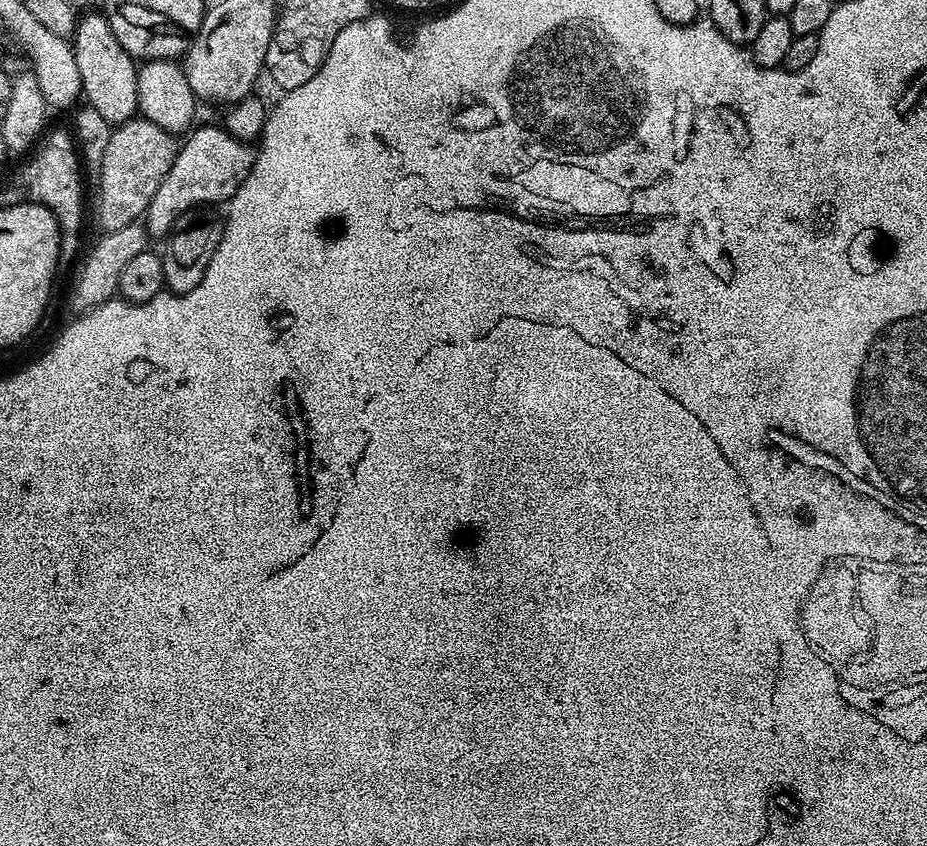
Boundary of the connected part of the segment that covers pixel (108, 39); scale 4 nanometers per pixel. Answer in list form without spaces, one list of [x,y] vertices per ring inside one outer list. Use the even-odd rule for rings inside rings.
[[[84,14],[77,19],[76,30],[74,35],[74,49],[76,54],[76,60],[78,64],[78,72],[81,74],[81,82],[83,84],[83,99],[86,101],[86,104],[90,107],[96,109],[98,114],[102,116],[111,126],[117,124],[124,124],[126,121],[133,119],[138,112],[138,64],[137,61],[130,55],[126,49],[124,49],[121,44],[118,42],[118,38],[114,34],[114,30],[109,26],[108,19],[102,14],[96,14],[96,16],[88,16],[92,14]]]

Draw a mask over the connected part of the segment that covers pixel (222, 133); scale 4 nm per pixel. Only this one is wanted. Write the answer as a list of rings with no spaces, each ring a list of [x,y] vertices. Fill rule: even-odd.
[[[223,126],[198,128],[187,133],[188,141],[179,145],[174,166],[170,166],[166,178],[162,178],[162,186],[158,186],[154,198],[150,198],[150,206],[142,220],[149,237],[167,237],[177,218],[191,208],[223,205],[232,199],[238,186],[253,175],[256,152],[251,143],[234,138]]]

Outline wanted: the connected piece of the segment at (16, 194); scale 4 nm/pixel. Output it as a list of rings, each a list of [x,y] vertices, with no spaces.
[[[51,129],[26,159],[28,160],[15,175],[15,179],[20,181],[20,184],[16,186],[11,181],[3,187],[4,191],[12,196],[12,203],[46,205],[55,214],[60,231],[64,229],[64,224],[76,224],[76,220],[84,220],[84,210],[82,210],[84,178],[73,135],[68,130],[66,132]]]

